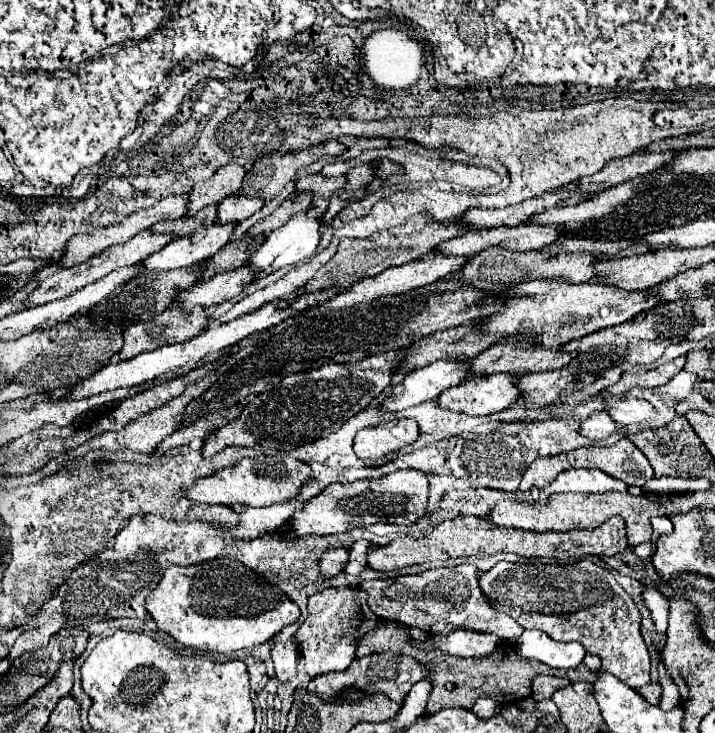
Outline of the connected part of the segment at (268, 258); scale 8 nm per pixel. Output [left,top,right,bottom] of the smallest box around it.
[245,214,321,274]

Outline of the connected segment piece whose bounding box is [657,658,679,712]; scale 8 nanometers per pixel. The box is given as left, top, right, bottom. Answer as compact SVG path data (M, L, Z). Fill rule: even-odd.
M657 660L657 674L659 674L659 684L661 684L661 702L659 708L663 708L665 712L669 712L671 708L675 708L679 704L679 688L675 688L673 680L667 676L667 670L663 666L663 660Z

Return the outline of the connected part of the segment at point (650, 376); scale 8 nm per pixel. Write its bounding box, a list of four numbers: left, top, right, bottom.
[605,356,685,394]

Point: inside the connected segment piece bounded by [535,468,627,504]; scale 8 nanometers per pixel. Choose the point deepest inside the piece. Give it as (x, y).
(587, 480)

